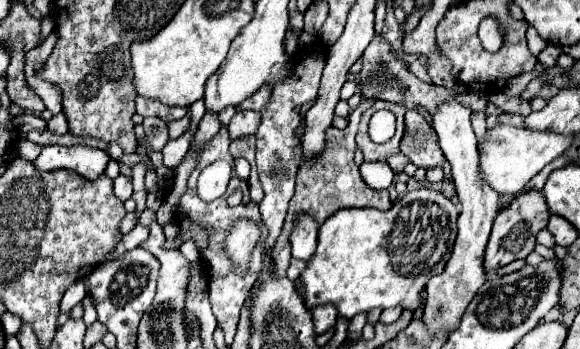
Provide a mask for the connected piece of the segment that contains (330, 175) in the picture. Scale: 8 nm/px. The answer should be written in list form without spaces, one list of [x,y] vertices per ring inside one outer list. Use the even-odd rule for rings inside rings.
[[[372,99],[361,101],[358,108],[350,114],[350,124],[344,130],[328,128],[328,132],[326,132],[326,150],[322,152],[322,156],[318,156],[314,160],[302,162],[302,166],[298,170],[298,176],[296,176],[296,192],[294,192],[294,196],[290,200],[282,234],[278,236],[278,240],[276,240],[274,248],[272,248],[272,266],[274,266],[276,278],[284,278],[286,276],[288,260],[290,260],[290,240],[288,238],[290,238],[296,214],[310,210],[308,202],[316,202],[316,222],[320,222],[320,224],[328,216],[332,216],[336,210],[340,210],[340,208],[352,208],[352,206],[364,208],[364,206],[370,206],[370,208],[378,208],[378,210],[388,210],[392,206],[388,190],[374,190],[374,188],[370,188],[362,180],[360,170],[354,164],[354,152],[356,152],[354,138],[356,138],[358,122],[360,122],[362,112],[366,108],[370,108],[372,102],[374,102]]]

